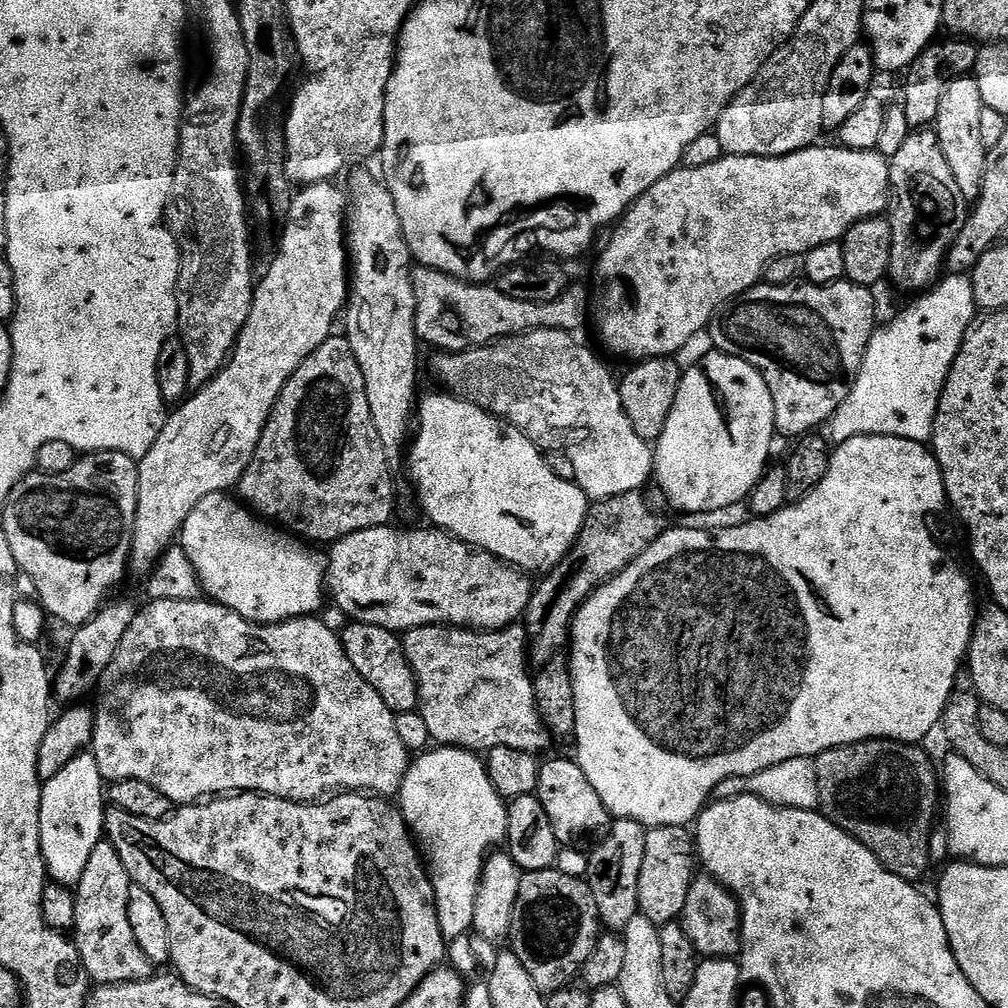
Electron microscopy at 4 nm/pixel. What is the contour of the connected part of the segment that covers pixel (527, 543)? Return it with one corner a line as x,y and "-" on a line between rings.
439,395
419,401
414,439
406,452
421,510
440,531
449,532
462,543
504,560
525,574
551,572
566,558
582,530
590,507
588,495
571,479
563,480
544,461
545,453
517,428
456,396

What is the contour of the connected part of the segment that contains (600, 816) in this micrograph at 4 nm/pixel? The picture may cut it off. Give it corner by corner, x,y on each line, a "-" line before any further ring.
545,759
540,765
540,777
534,794
542,802
546,814
550,817
550,826
554,826
554,834
562,846
575,845
576,836
584,836
587,832
599,833
609,823
610,817
602,798
598,798
598,790
594,790
586,774
582,774
575,759

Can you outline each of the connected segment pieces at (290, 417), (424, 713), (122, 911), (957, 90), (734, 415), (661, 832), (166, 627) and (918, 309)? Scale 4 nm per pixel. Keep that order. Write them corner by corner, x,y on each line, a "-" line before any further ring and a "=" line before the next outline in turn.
333,334
329,336
298,370
294,370
292,377
286,382
282,394
276,400
274,410
262,430
262,438
258,442
258,450
254,450
254,458
250,466
242,474
238,485
238,496
241,501
257,516
281,529
287,530
291,535
305,541
317,540
323,546
331,546
343,536
354,534
358,530
382,528
389,523
392,516
392,507
396,504
396,492
392,489
392,468
387,450
382,446
382,438
378,438
378,430
374,426
374,418
370,418
370,402
366,398
366,382
362,378
362,370
358,366
358,358
354,358
354,350
350,346
347,335
=
431,624
425,628
411,628
410,631
403,633
402,639
404,641
404,653
414,670
418,682
418,694
420,695
418,711
420,717
426,722
426,730
430,730
432,739
437,745
446,748
465,748
467,752
477,754
486,754
492,748
498,746
510,746
510,750
522,750
533,754
541,754
540,752
547,750
550,733
538,714
538,702
532,685
534,676
531,671
528,673
528,668
530,669
528,633
524,631
523,627
513,626
511,628
501,628
498,632
481,632
470,628
454,628
442,624
=
107,842
94,846
90,860
86,862
86,870
82,870
82,878
74,886
74,943
89,981
97,985
125,984
147,980
153,975
153,965
148,963
146,954
142,954
142,946
138,946
134,930
130,930
128,899
133,887
128,871
118,858
118,850
114,850
114,846
=
957,78
944,89
934,131
942,146
942,154
946,154
946,162
950,162
954,182
958,182
958,190
962,190
964,199
969,202
980,199
980,192
984,189
984,176
990,163
990,148
985,144
982,134
985,119
986,109
982,94
974,78
=
715,350
709,353
681,375
666,430
654,444
655,483
660,483
665,498
680,512
720,512
734,507
739,500
747,501
770,467
772,439
778,436
774,398
770,398
770,386
766,386
762,374
742,358
=
662,826
646,831
646,858
642,858
642,874
638,874
639,915
650,918
657,926
679,921
684,914
686,894
694,879
694,836
687,827
=
207,598
186,602
154,600
145,605
137,611
134,622
130,622
130,630
126,630
126,638
122,638
122,646
118,646
118,654
114,654
114,662
110,662
106,674
100,679
95,697
96,721
90,751
105,781
134,778
138,782
147,782
154,786
154,790
166,794
173,806
199,804
209,798
237,792
263,792
266,796
301,802
316,802
329,794
345,792
381,798
392,798
399,793
408,773
410,753
406,746
402,746
402,738
398,738
397,713
392,712
390,706
382,702
378,690
354,670
354,662
346,658
341,637
327,629
320,618
285,620
282,624
253,624
234,610
=
948,274
927,294
921,295
917,304
912,304
897,320
881,327
872,336
870,346
864,355
860,373
852,384
852,393
842,402
836,415
830,421
833,445
846,442
855,436
893,436
921,442
931,441
934,422
938,414
938,402
944,392
944,384
956,361
964,341
964,333
972,327
978,316
976,291
971,275

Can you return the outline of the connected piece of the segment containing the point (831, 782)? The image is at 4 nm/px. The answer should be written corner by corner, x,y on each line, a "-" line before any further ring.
865,740
863,744
847,744
831,748
815,757
818,774
819,811
844,832
849,832
890,874
920,882
933,863
930,854
932,831
937,827
936,815
942,812
942,780
938,768
923,752
923,747
901,744
898,740

